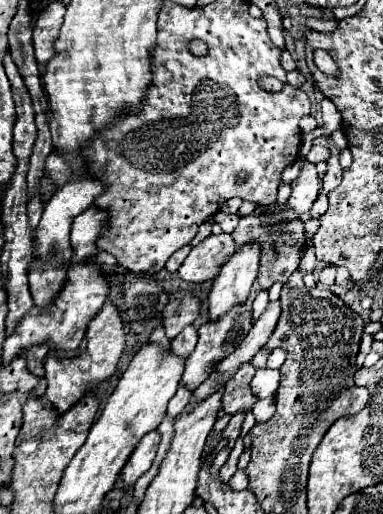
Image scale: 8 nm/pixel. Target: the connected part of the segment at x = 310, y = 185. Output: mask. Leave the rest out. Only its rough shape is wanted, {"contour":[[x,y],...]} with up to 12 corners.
{"contour":[[303,159],[291,183],[287,207],[297,215],[309,211],[321,181],[313,163]]}

